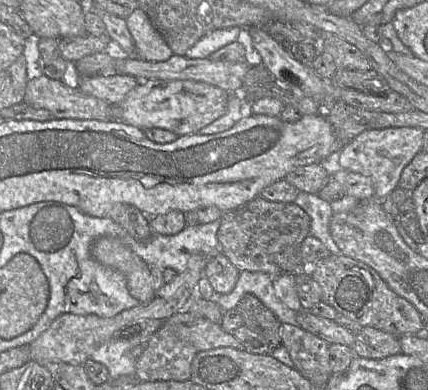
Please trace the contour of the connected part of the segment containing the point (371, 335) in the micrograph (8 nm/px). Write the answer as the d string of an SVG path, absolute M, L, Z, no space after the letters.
M361 327L355 334L353 350L359 357L382 359L402 353L399 338L373 327Z

